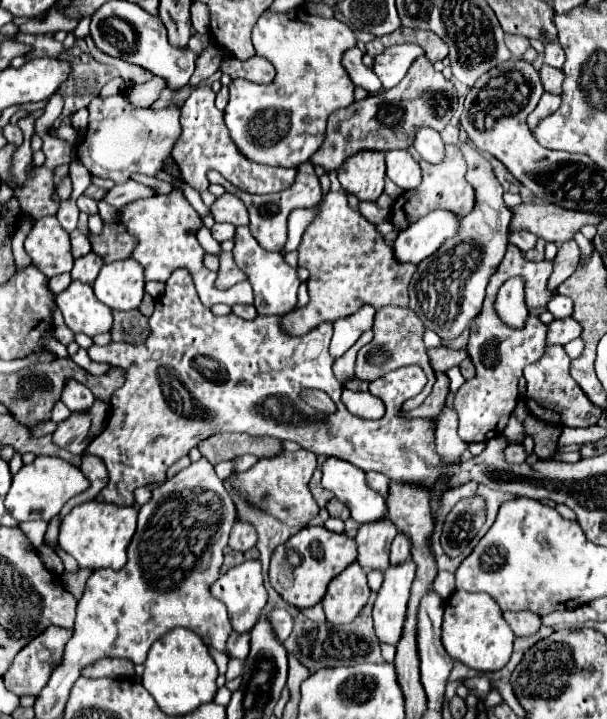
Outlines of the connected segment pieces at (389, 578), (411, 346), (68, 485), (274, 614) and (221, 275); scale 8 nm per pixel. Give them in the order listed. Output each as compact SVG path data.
M412 560L390 566L384 572L384 584L378 590L378 598L374 602L372 618L374 618L374 632L380 642L395 645L402 636L406 604L410 596L410 586L414 582L416 566Z
M384 306L378 310L376 318L374 318L374 338L370 344L366 344L364 348L360 348L358 352L358 358L356 358L356 378L360 380L376 380L396 368L402 368L402 366L410 366L410 364L418 364L424 368L426 376L428 376L428 384L424 386L424 390L406 400L402 404L402 410L404 412L410 412L414 408L418 408L426 396L430 394L434 382L436 382L436 376L434 376L434 370L430 366L430 360L428 360L428 354L426 354L426 346L422 342L422 332L424 332L424 326L422 326L422 320L418 320L418 316L410 310L410 308L398 308L398 306Z
M38 456L32 464L24 464L18 474L12 476L12 486L6 494L6 510L18 520L50 520L62 510L62 506L76 494L90 486L80 468L56 456Z
M276 608L276 610L272 610L272 612L268 614L268 618L270 618L270 624L272 624L278 640L284 642L284 640L290 636L290 630L292 630L292 626L294 626L294 620L292 620L290 612L284 610L284 608Z
M220 252L220 268L218 268L216 274L218 276L216 276L214 286L220 288L220 290L232 288L236 282L246 280L246 274L236 266L236 262L234 262L230 252Z

